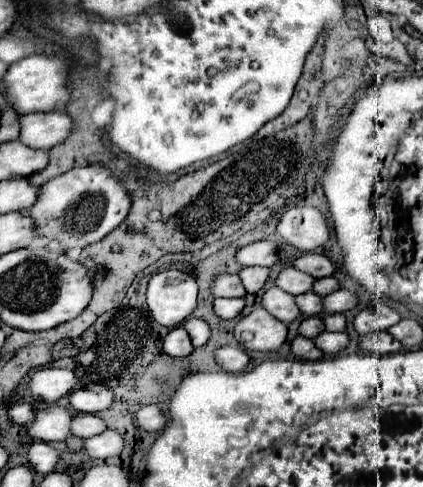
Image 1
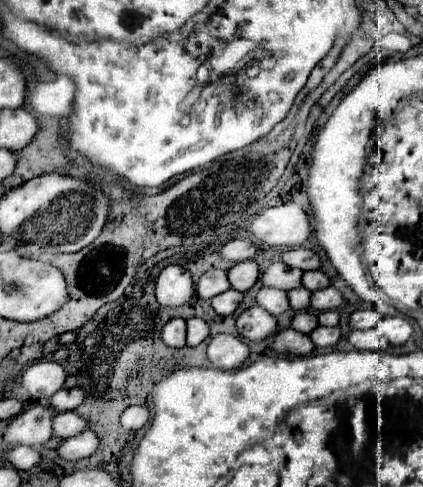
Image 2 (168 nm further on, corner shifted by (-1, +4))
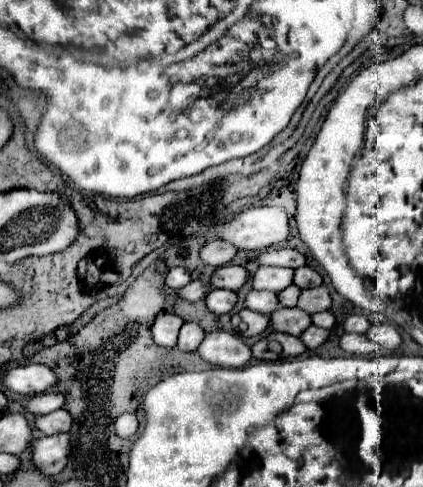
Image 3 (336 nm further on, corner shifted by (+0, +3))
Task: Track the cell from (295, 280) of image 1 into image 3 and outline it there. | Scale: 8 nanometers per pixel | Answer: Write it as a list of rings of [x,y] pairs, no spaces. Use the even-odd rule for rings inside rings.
[[[259,267],[253,275],[253,289],[267,289],[279,293],[293,283],[293,273],[293,269],[285,267]]]

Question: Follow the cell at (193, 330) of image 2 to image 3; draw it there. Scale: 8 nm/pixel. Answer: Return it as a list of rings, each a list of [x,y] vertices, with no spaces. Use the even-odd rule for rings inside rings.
[[[185,323],[181,327],[177,347],[181,351],[195,351],[199,347],[199,343],[203,341],[203,337],[205,337],[205,331],[197,323]]]

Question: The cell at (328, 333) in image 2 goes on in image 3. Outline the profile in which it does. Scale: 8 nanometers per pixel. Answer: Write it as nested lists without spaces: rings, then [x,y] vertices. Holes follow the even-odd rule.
[[[311,325],[311,327],[307,327],[303,331],[301,341],[307,345],[307,349],[317,349],[319,345],[323,345],[327,341],[327,337],[329,337],[329,331],[327,329],[321,329],[317,325]]]

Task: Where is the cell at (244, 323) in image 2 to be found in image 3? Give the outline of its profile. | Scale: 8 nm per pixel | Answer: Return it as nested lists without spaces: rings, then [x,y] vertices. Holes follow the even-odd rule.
[[[241,309],[231,317],[231,323],[235,333],[239,333],[241,337],[255,337],[267,329],[269,317],[263,313],[255,313],[251,309]]]

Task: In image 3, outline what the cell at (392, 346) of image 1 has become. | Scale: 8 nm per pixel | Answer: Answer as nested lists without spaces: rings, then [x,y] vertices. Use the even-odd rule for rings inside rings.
[[[345,333],[341,337],[339,345],[343,351],[347,351],[351,355],[369,355],[377,349],[375,343],[367,335],[359,335],[359,333]]]

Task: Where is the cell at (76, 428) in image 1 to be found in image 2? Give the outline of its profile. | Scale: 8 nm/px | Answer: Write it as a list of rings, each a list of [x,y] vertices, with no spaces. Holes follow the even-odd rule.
[[[60,412],[52,420],[52,430],[54,430],[54,436],[58,438],[70,438],[70,436],[76,436],[78,432],[84,432],[86,422],[76,412]]]

